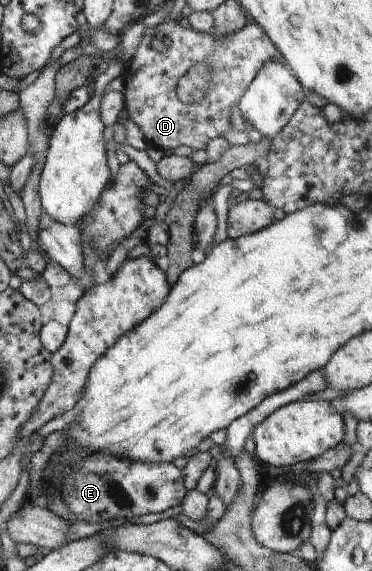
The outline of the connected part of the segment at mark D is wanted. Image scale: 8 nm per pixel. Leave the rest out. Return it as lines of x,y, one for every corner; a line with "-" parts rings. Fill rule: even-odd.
163,21
155,29
145,28
137,52
127,62
123,75
120,75
124,81
124,109
129,113
130,119
141,128
149,144
161,150
174,150
180,145
188,145
193,147
193,150
205,150
211,139
223,137
225,130
233,129
229,122
231,107
238,105
239,98
246,92
248,85
259,75
260,69
265,64
278,60
283,61
283,65
286,65
280,50
276,48
276,45
273,45
265,30
255,22
249,22
249,25
235,32
232,36
221,37
218,40
212,33
197,32
191,28
183,29
177,21
169,21
169,23
-
155,33
163,33
164,39
170,40
169,48
165,49
163,53
156,51
151,45
151,38
-
198,63
207,64
212,69
214,75
213,87
209,89
205,99
197,104
186,104
178,98
176,87
179,78

